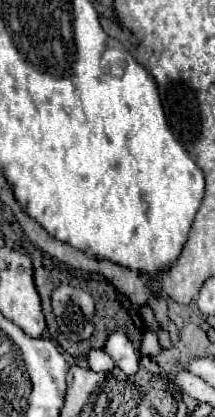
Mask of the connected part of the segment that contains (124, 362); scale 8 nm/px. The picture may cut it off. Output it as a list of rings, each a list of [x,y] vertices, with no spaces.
[[[113,332],[107,340],[105,340],[105,346],[103,346],[103,352],[109,354],[117,368],[121,368],[127,376],[131,374],[137,374],[139,370],[139,352],[133,348],[131,340],[121,334],[121,332]]]

